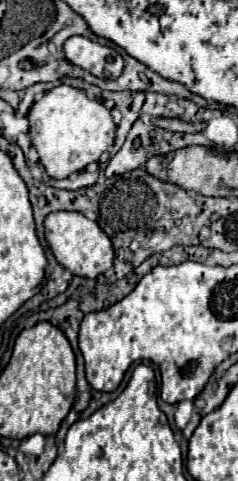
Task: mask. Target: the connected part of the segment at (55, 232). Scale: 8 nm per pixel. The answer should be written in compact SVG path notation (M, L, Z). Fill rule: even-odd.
M52 212L46 216L44 228L46 228L46 242L52 248L56 260L74 276L94 280L98 274L112 268L114 258L112 242L102 232L102 228L96 222L88 220L82 212Z

